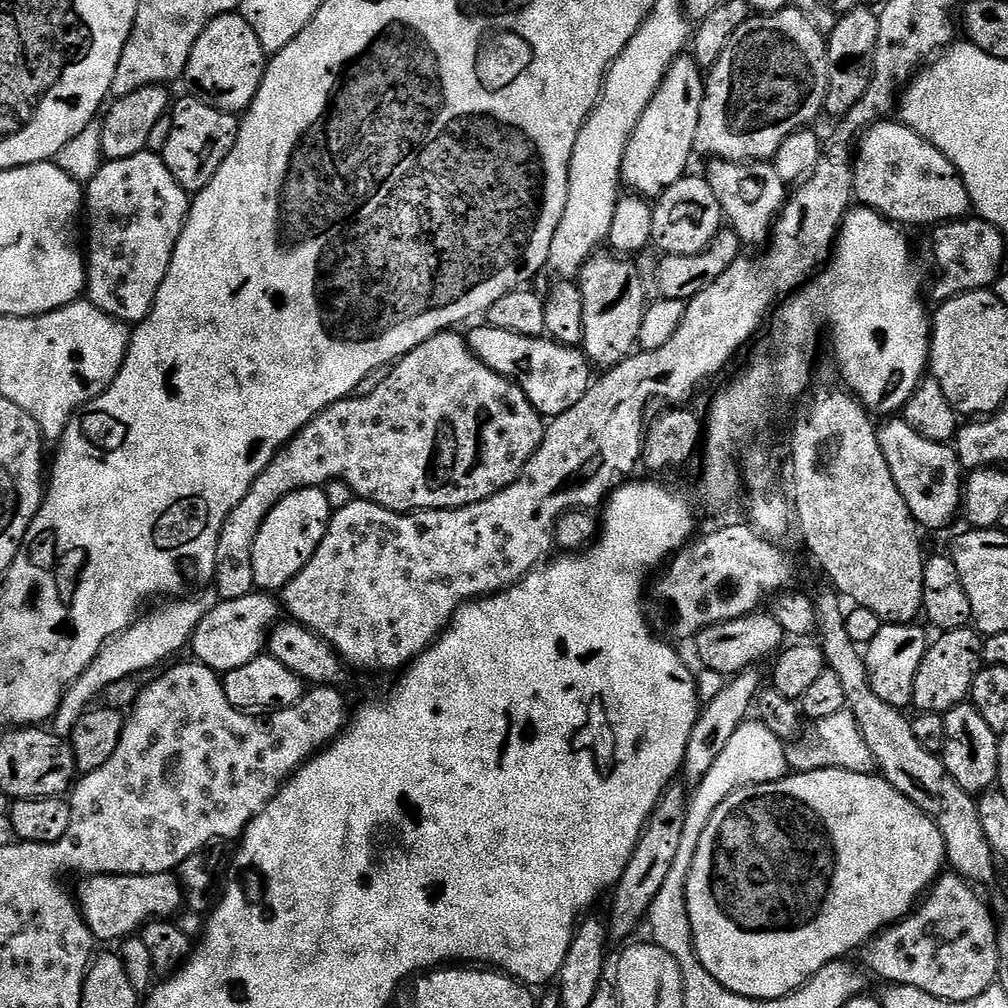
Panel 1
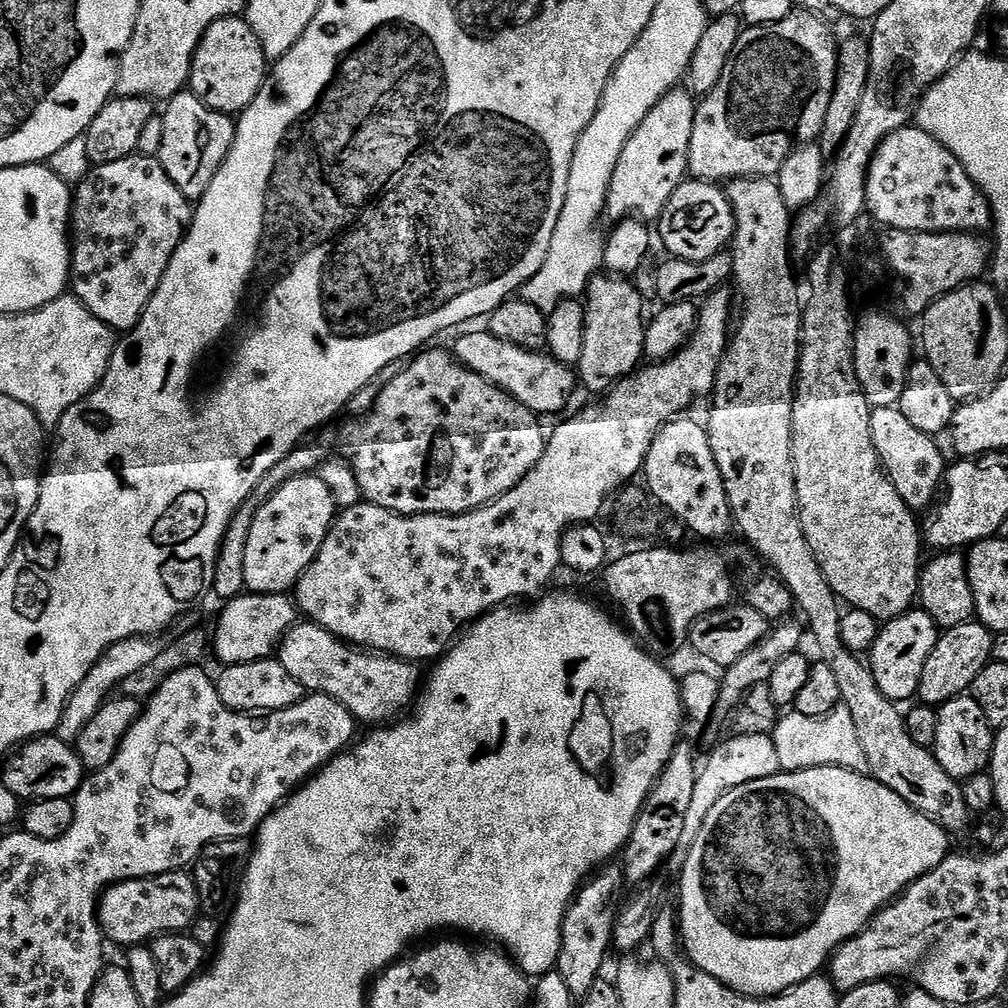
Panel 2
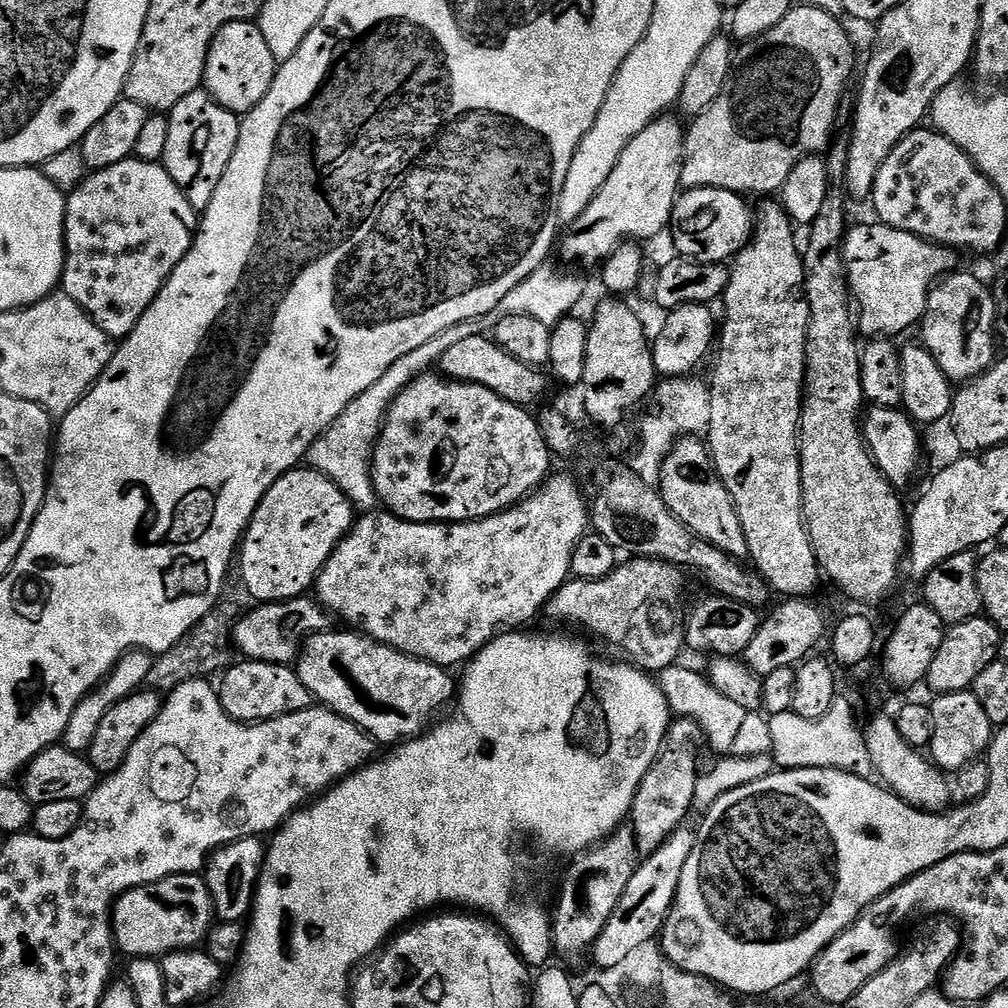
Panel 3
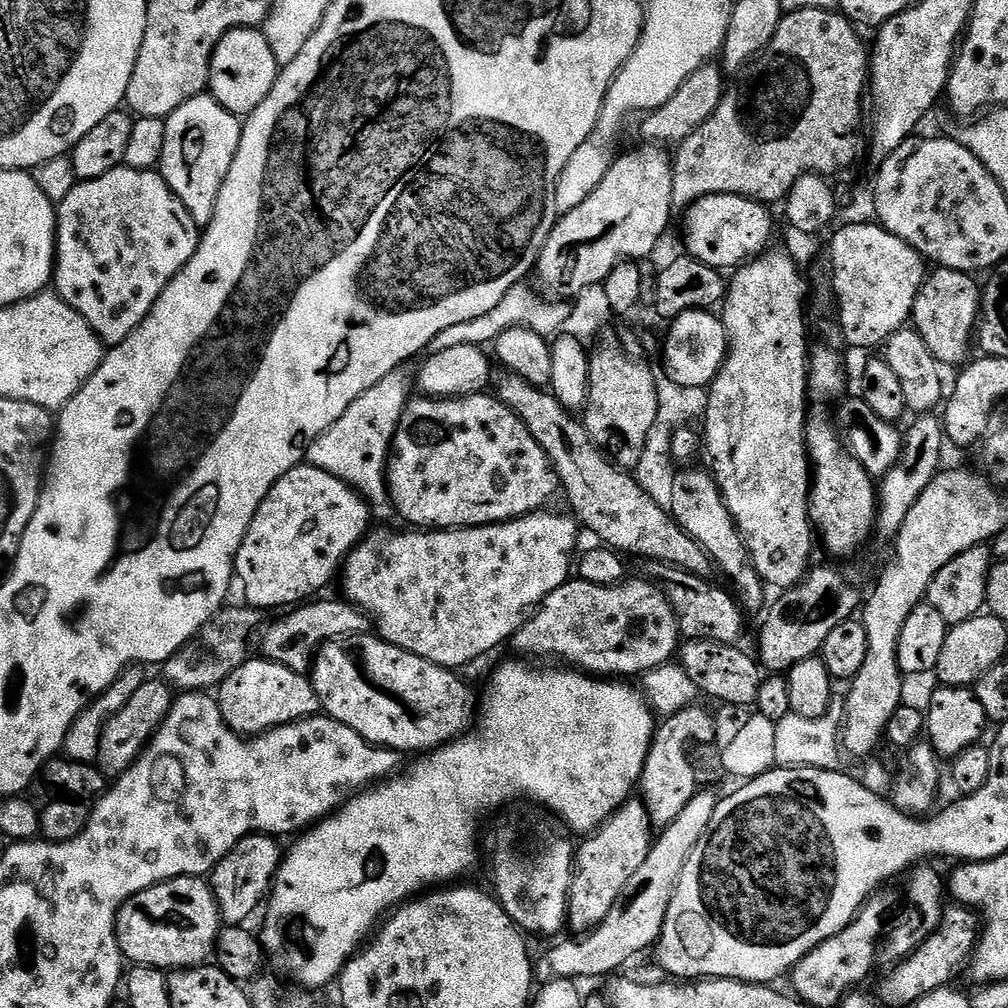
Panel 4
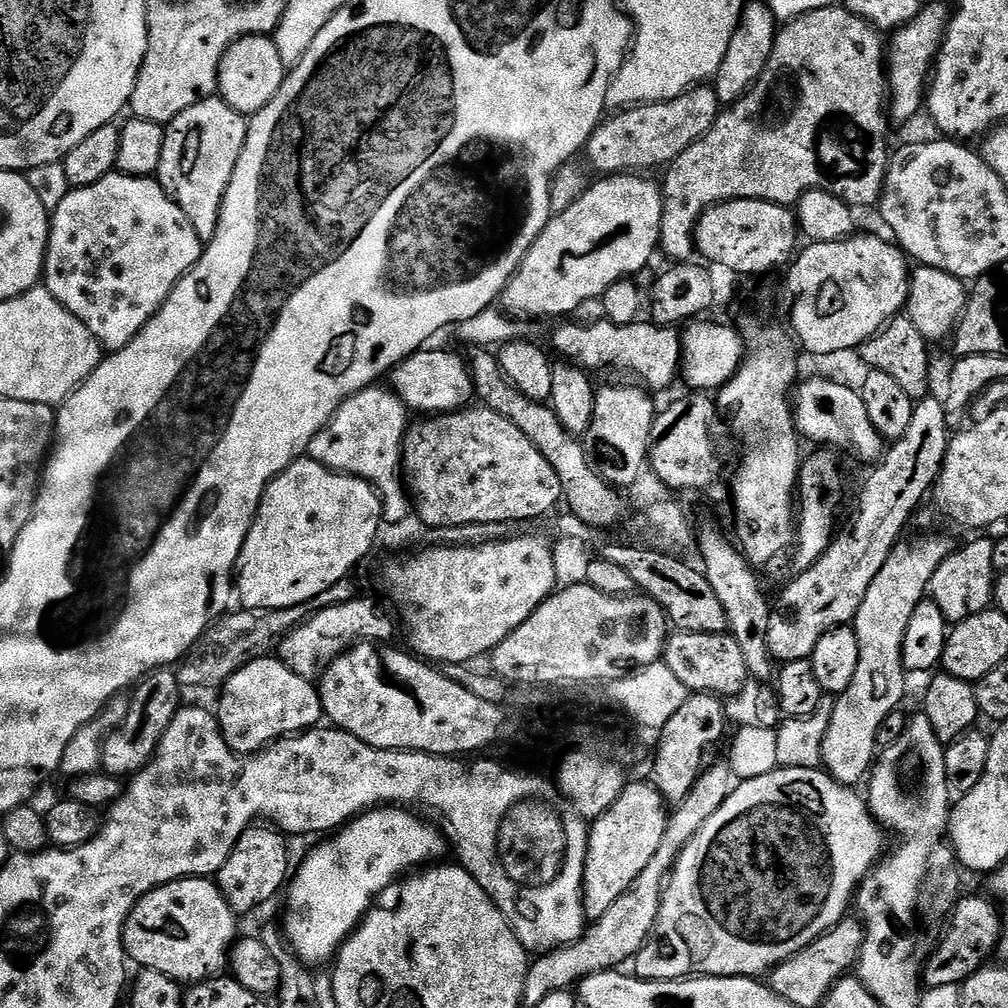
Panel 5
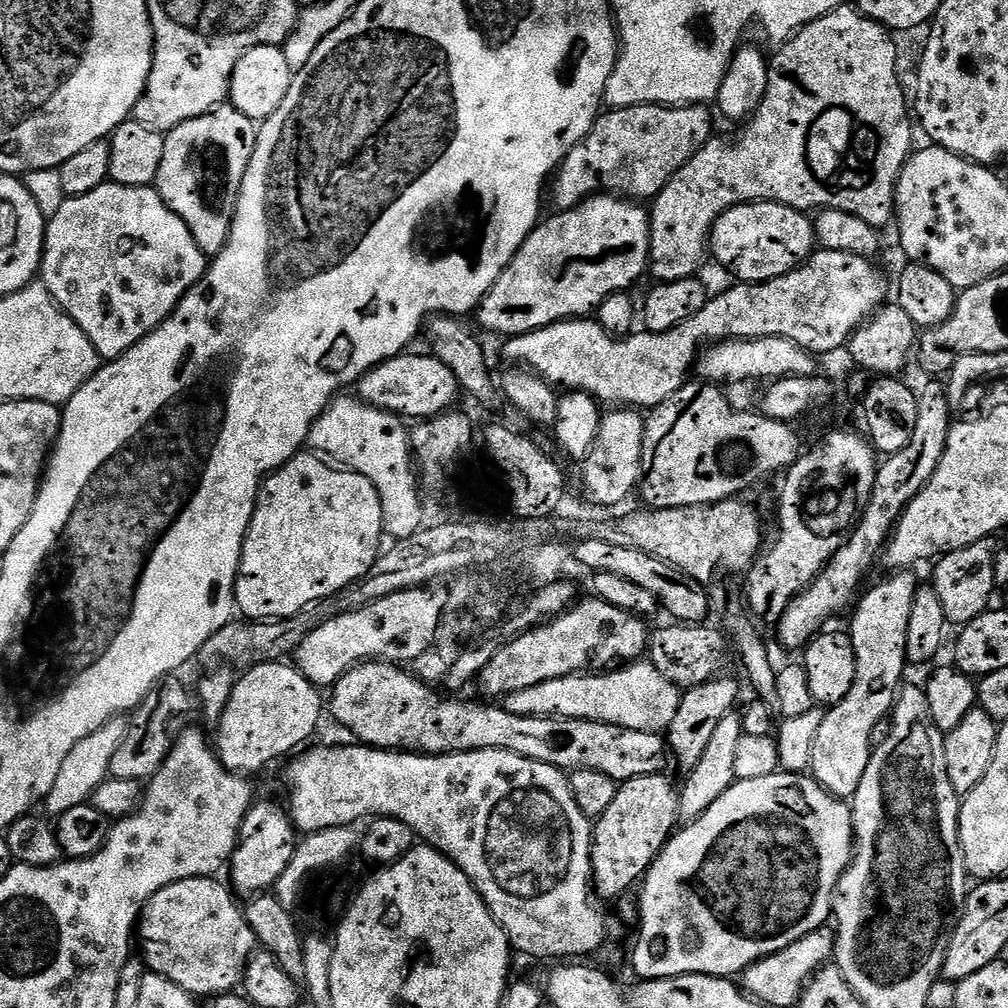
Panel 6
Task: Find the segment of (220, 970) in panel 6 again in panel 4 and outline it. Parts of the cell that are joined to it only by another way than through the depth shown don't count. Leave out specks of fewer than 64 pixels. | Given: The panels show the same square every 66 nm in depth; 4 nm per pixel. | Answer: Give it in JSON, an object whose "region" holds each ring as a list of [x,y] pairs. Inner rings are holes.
{"region":[[[179,876],[161,884],[150,886],[134,894],[120,908],[116,919],[116,937],[118,946],[129,965],[141,964],[147,968],[175,970],[177,968],[199,968],[209,963],[216,951],[216,939],[220,933],[222,921],[211,883],[198,876]]]}

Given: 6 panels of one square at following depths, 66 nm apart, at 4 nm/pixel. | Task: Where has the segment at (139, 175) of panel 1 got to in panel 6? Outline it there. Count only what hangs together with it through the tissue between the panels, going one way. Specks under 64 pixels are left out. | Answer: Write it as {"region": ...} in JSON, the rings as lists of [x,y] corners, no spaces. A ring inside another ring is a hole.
{"region":[[[106,182],[90,194],[67,197],[62,210],[47,221],[39,275],[57,306],[90,338],[101,361],[107,362],[149,336],[180,305],[183,296],[204,279],[209,263],[209,257],[194,242],[190,226],[166,206],[155,187]]]}

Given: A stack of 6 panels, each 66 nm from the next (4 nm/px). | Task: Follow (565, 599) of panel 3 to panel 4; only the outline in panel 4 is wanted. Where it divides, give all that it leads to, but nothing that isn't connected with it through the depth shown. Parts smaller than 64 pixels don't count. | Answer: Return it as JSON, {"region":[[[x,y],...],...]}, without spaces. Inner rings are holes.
{"region":[[[569,578],[540,603],[532,617],[512,637],[510,644],[521,648],[525,657],[556,655],[560,659],[557,661],[600,678],[640,678],[645,672],[669,663],[677,655],[681,640],[676,615],[668,605],[668,599],[651,580],[628,578],[619,584],[602,585]]]}

